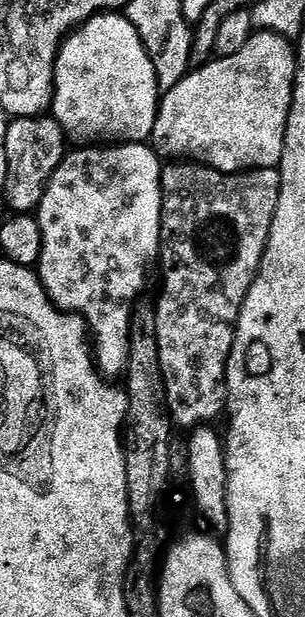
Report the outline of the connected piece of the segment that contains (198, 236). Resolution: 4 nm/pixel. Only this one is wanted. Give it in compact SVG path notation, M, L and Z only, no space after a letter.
M171 162L161 172L171 254L255 252L255 260L260 263L270 237L268 225L273 222L279 201L279 169L256 168L254 172L236 174L191 163L195 162Z

